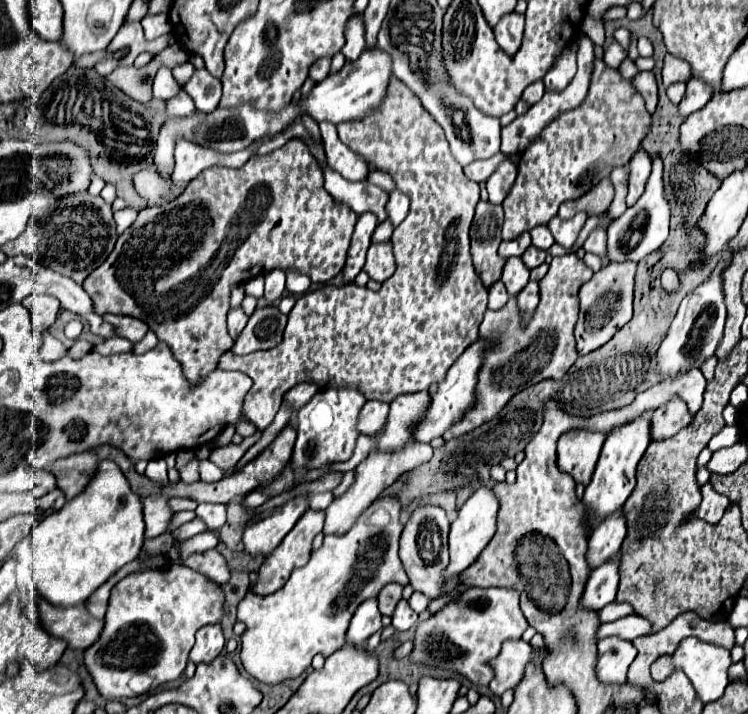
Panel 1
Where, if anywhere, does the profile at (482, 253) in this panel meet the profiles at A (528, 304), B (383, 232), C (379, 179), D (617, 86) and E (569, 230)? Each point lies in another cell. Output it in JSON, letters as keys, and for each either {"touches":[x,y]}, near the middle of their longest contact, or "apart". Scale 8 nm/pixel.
{"A":"apart","B":"apart","C":"apart","D":{"touches":[502,222]},"E":"apart"}

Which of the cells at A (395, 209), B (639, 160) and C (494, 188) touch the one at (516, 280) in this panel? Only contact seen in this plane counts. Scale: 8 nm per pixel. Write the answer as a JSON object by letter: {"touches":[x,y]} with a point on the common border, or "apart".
{"A":"apart","B":"apart","C":"apart"}

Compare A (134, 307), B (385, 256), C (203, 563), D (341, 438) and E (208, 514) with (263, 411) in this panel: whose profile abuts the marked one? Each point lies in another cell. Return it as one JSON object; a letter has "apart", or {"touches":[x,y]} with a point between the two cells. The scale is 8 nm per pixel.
{"A":{"touches":[219,356]},"B":{"touches":[395,262]},"C":"apart","D":{"touches":[346,386]},"E":"apart"}

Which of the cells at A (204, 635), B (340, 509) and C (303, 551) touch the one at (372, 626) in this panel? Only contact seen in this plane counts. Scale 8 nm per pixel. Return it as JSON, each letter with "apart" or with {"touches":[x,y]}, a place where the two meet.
{"A":"apart","B":"apart","C":"apart"}

